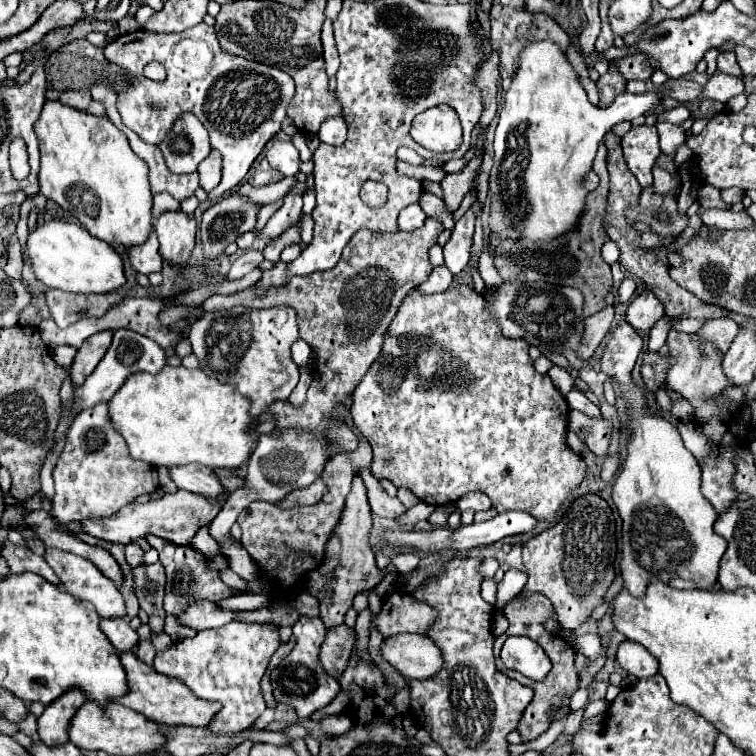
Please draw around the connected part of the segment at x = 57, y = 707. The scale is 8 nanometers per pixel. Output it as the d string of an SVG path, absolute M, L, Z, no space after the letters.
M73 689L73 691L67 691L65 695L61 695L59 699L55 699L51 705L47 705L45 713L37 719L39 739L47 747L67 743L69 741L69 735L67 735L69 723L83 703L85 703L83 693L79 689Z

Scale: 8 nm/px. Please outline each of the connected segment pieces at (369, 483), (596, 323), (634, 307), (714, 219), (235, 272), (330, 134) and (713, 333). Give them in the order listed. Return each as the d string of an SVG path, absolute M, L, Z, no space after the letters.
M361 469L359 471L365 487L367 487L367 495L369 495L369 505L371 511L379 517L387 517L387 519L395 519L399 515L403 515L407 509L401 505L401 501L397 497L389 497L385 493L385 489L381 487L381 483L371 475L369 469Z
M603 309L591 317L585 319L585 331L583 331L583 343L579 343L579 351L575 351L577 359L587 361L593 357L597 345L607 335L613 321L613 309Z
M643 291L629 307L625 313L625 321L639 333L647 333L655 321L663 315L663 303L659 303L659 299L651 293L651 291Z
M699 209L699 217L705 225L709 227L717 227L717 229L733 229L733 231L739 231L739 229L751 229L755 227L755 221L747 215L747 211L739 211L739 213L733 213L729 209Z
M249 249L247 253L239 255L239 257L233 261L231 271L227 273L227 279L229 279L229 281L233 281L233 279L241 279L245 273L253 271L263 259L265 259L265 257L263 257L261 251L251 251L251 249Z
M336 117L326 119L317 133L321 142L341 146L347 138L347 124L344 121L337 121Z
M725 317L725 319L715 319L715 321L707 321L699 333L703 333L703 337L707 341L713 341L723 353L729 349L731 341L735 339L735 333L739 331L739 325L731 319L731 317Z

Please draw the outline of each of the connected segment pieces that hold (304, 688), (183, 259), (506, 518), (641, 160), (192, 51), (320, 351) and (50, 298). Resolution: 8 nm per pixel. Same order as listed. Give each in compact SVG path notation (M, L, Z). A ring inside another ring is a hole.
M301 617L293 627L293 635L297 637L295 649L271 673L271 685L273 685L275 699L291 705L297 711L297 717L301 717L301 719L307 719L315 711L327 707L339 693L339 683L331 675L325 673L325 669L321 667L321 661L319 661L319 647L325 641L325 633L327 633L325 625L319 617L315 617L315 619Z
M167 211L155 219L155 233L159 237L163 259L171 263L187 263L195 247L195 219L183 211Z
M505 511L485 523L471 523L467 527L455 529L455 551L469 551L473 547L485 547L501 541L507 535L527 533L537 525L529 513L523 511Z
M633 127L629 133L623 135L621 139L625 163L629 171L637 177L641 187L653 185L653 161L659 157L659 137L655 127Z
M205 23L183 33L151 33L139 29L119 35L105 47L105 59L125 67L131 79L125 91L118 94L117 109L123 123L145 143L159 145L175 119L187 111L197 115L205 125L211 147L223 155L223 177L219 187L209 193L209 201L219 201L241 183L265 143L281 129L287 105L295 95L295 83L285 71L223 51L215 29ZM149 61L159 61L167 69L163 83L145 79L143 67Z
M427 217L421 229L415 231L397 231L391 235L377 235L371 233L367 229L361 229L351 243L345 247L345 253L341 257L341 261L337 263L337 267L329 269L329 271L319 271L319 273L311 273L307 277L295 277L291 279L289 287L271 287L267 293L259 295L255 287L249 287L245 291L237 291L233 295L211 295L205 301L205 311L217 311L217 309L229 309L235 305L247 305L253 309L267 309L267 307L275 307L275 293L279 293L279 301L283 305L291 305L295 307L297 315L299 315L299 333L301 339L307 341L315 351L315 373L313 374L313 383L311 383L307 391L307 399L301 407L291 405L289 401L277 401L271 405L271 409L263 415L259 415L259 421L267 421L269 417L277 419L277 429L285 429L285 427L301 427L313 433L321 433L325 429L325 423L329 417L339 417L343 421L343 417L337 413L335 409L335 401L345 403L347 395L351 389L357 387L357 383L363 379L363 375L367 373L367 369L371 367L371 363L377 359L377 355L381 353L381 345L383 345L383 335L389 327L389 323L393 321L395 313L399 311L399 305L403 303L403 299L407 297L409 291L413 291L415 287L419 287L423 281L427 281L429 273L433 271L431 263L429 263L429 249L437 243L439 233L445 227L439 223L439 219L431 219Z
M57 289L45 291L45 301L51 311L51 317L59 327L69 327L83 317L101 317L111 307L125 301L123 293L107 293L107 295L71 295Z

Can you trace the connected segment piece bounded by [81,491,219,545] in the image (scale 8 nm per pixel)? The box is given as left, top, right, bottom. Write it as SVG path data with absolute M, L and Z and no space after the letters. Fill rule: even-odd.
M177 491L173 495L165 495L161 499L151 499L147 503L129 503L127 507L121 507L121 511L117 511L115 515L109 515L103 519L85 519L81 523L81 529L93 537L121 543L121 545L133 543L135 539L141 539L149 533L153 533L165 541L177 543L177 545L187 545L193 539L193 535L197 533L197 529L203 523L211 521L217 513L219 513L219 507L209 503L207 499L197 497L189 491Z

